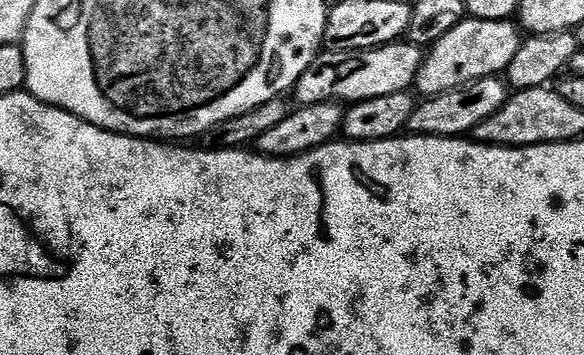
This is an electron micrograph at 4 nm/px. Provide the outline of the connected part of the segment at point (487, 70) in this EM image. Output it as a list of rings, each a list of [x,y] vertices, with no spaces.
[[[462,20],[453,26],[453,30],[449,30],[449,34],[445,34],[445,38],[430,45],[415,79],[414,91],[426,98],[445,94],[462,84],[471,84],[486,76],[506,73],[509,62],[513,62],[524,41],[518,31],[520,29],[511,20]]]

